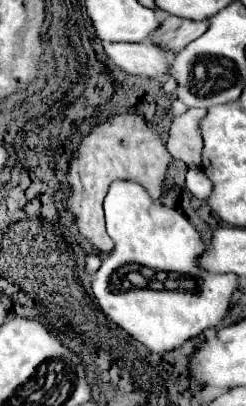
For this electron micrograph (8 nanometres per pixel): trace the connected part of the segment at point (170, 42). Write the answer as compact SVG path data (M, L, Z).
M169 16L163 20L161 28L151 34L153 44L163 46L165 50L177 54L181 48L185 48L191 40L197 40L207 32L207 20L183 20L179 16Z

